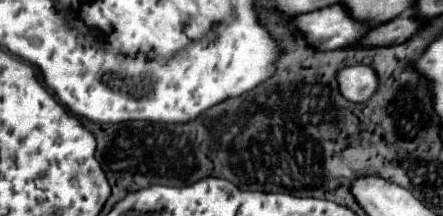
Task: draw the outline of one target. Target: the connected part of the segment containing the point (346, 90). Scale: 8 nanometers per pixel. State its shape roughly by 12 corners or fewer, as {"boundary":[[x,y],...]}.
{"boundary":[[367,65],[337,73],[339,93],[353,103],[377,89],[377,73]]}

